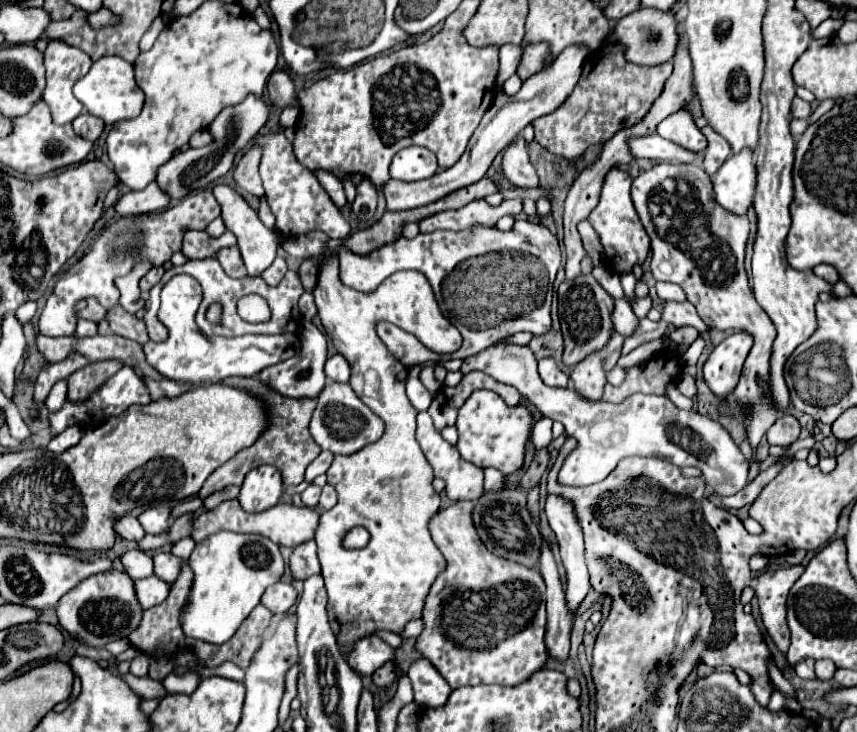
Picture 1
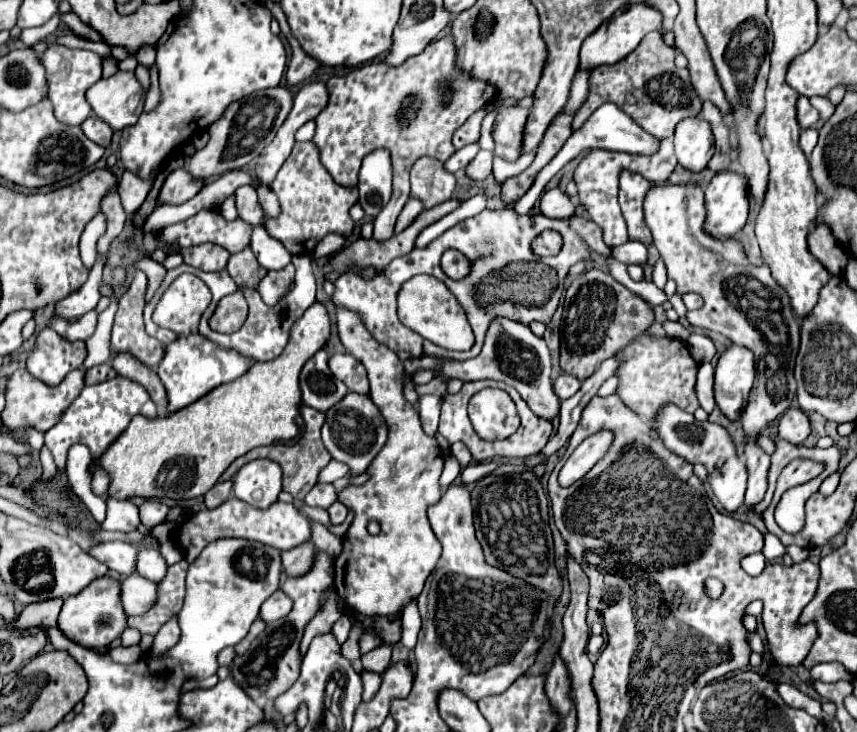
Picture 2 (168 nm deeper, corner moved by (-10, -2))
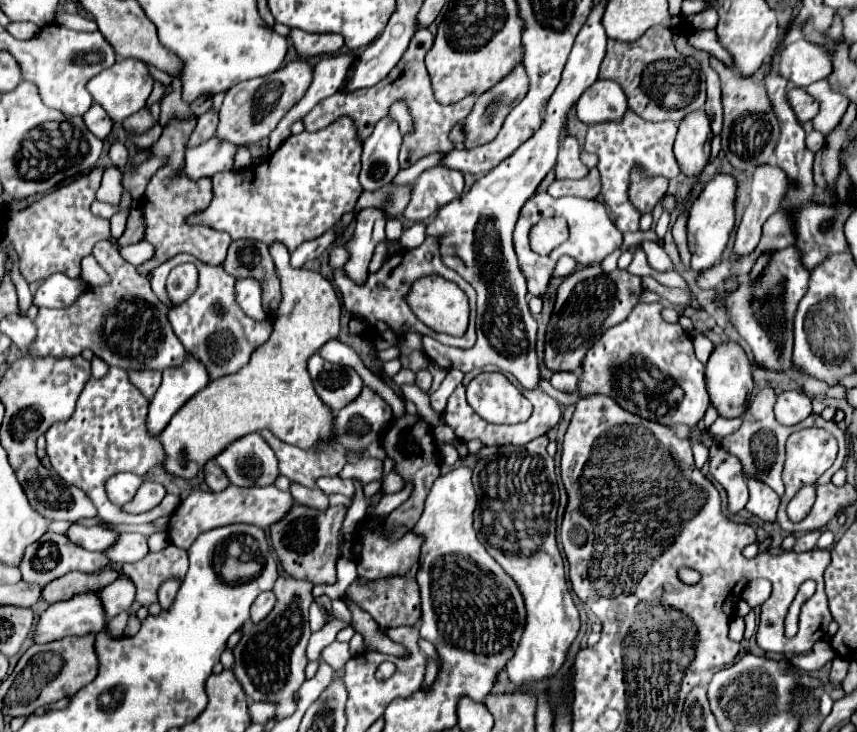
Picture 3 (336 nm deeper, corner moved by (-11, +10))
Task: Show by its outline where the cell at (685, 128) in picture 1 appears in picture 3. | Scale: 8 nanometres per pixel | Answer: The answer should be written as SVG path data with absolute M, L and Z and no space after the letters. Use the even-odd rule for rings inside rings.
M692 111L680 121L674 141L674 155L682 173L698 175L706 167L710 157L710 141L710 119L704 111Z

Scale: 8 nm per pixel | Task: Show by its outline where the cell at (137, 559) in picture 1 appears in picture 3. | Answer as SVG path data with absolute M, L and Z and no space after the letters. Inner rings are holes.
M74 523L68 533L66 533L76 545L88 549L88 551L108 551L112 545L116 545L116 541L120 539L118 531L106 529L106 527L80 527L78 523Z

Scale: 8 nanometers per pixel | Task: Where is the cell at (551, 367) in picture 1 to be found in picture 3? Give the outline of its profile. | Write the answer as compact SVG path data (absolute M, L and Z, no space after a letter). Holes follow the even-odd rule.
M558 371L552 375L550 383L558 391L574 391L578 387L578 375L572 371Z

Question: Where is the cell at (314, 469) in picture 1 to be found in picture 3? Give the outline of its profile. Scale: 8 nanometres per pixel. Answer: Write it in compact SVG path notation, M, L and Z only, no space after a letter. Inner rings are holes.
M368 455L352 459L344 465L344 469L338 473L338 477L342 479L350 479L350 477L358 477L362 481L362 485L370 483L372 479L380 479L382 477L382 461L372 459Z

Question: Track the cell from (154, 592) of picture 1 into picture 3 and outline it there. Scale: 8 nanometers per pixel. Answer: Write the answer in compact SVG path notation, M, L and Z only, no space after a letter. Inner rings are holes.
M120 575L116 581L106 585L100 591L100 599L104 601L108 619L116 617L120 611L128 611L136 597L136 585L128 575Z

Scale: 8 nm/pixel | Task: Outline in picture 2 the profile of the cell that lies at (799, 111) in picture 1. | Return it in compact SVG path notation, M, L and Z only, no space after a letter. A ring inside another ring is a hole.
M799 97L797 99L797 121L803 129L813 127L819 123L819 113L815 111L815 107L811 107L807 97Z

